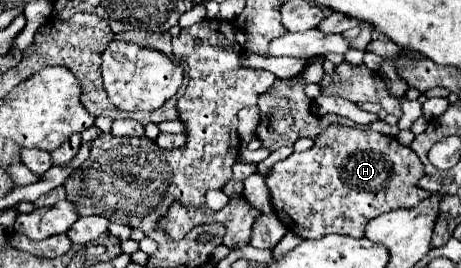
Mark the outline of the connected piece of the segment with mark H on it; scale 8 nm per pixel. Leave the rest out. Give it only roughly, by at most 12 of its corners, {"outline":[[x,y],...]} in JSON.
{"outline":[[333,123],[265,177],[303,239],[431,197],[411,147]]}

